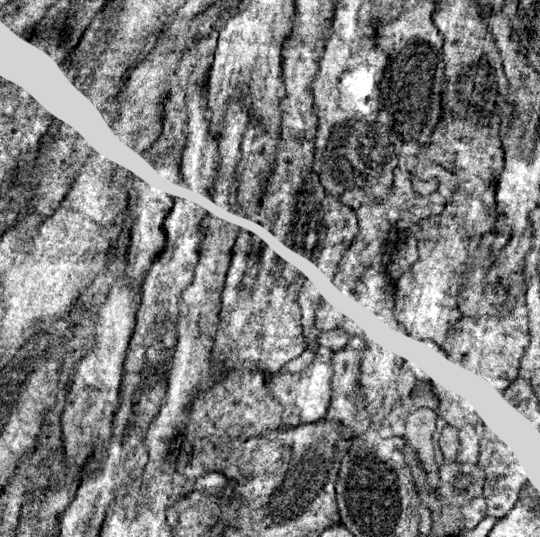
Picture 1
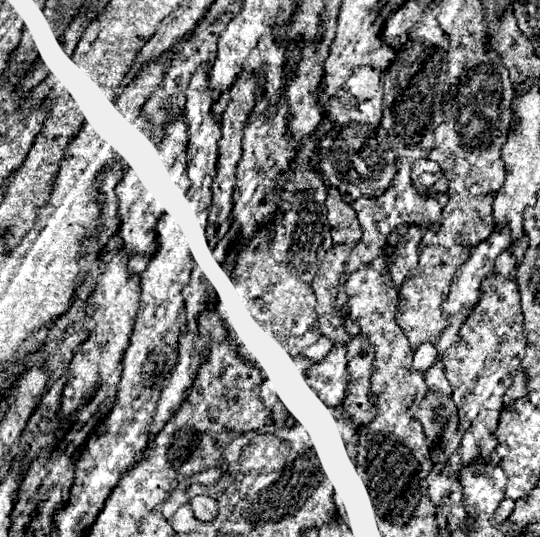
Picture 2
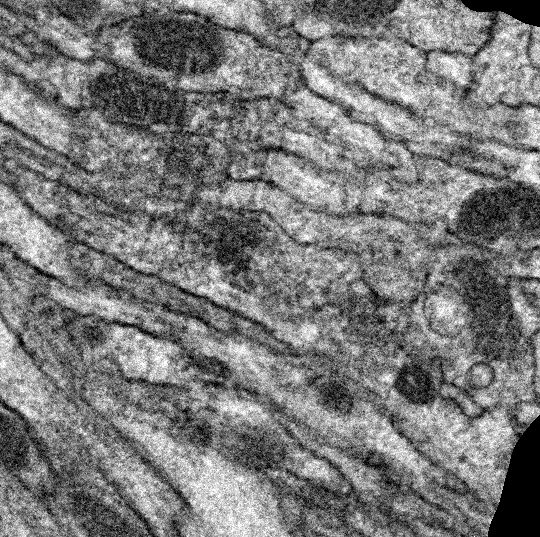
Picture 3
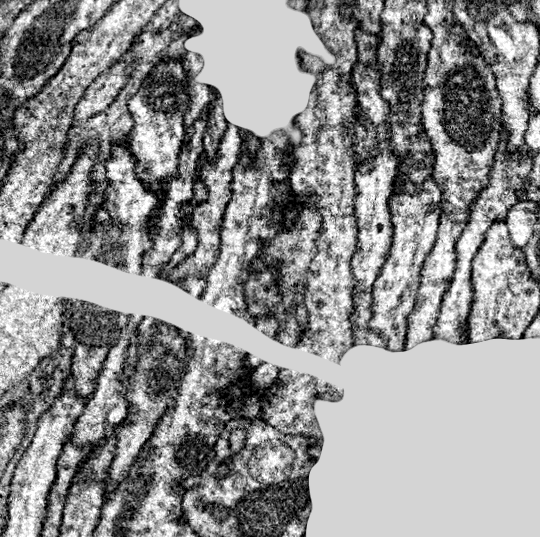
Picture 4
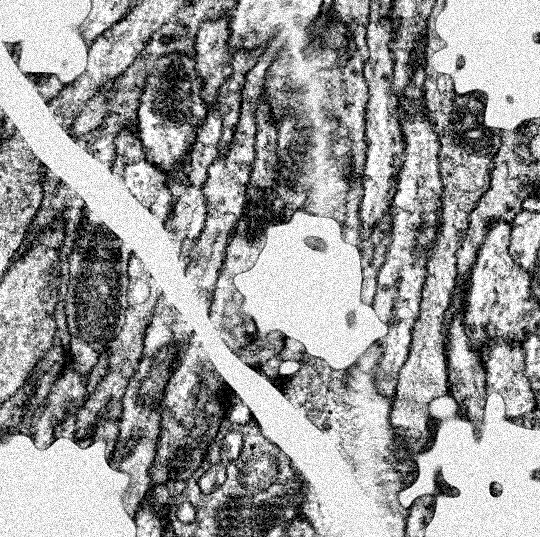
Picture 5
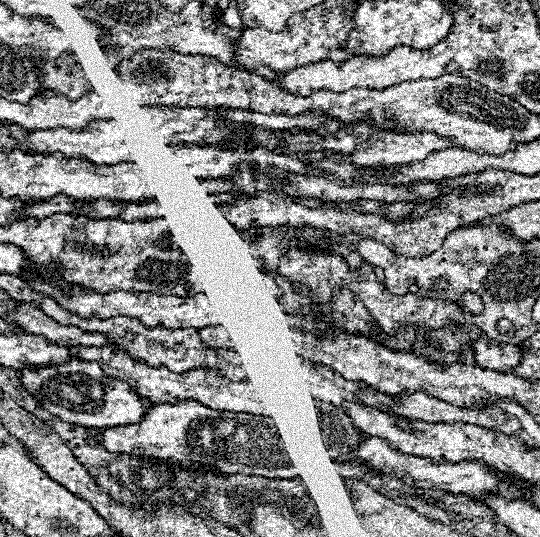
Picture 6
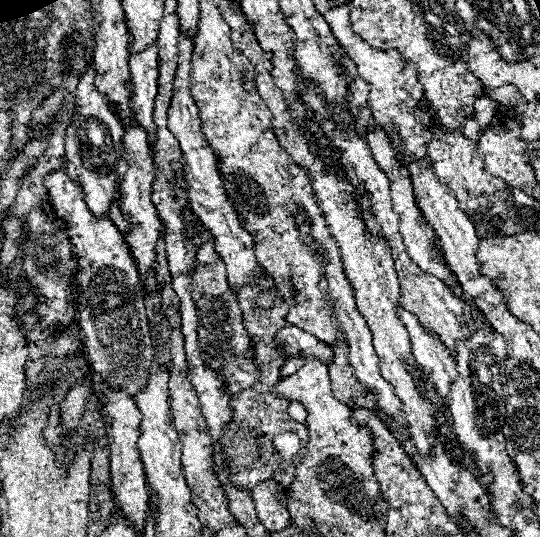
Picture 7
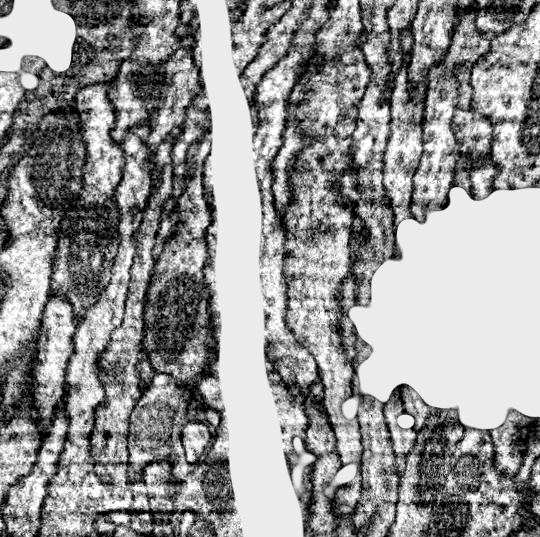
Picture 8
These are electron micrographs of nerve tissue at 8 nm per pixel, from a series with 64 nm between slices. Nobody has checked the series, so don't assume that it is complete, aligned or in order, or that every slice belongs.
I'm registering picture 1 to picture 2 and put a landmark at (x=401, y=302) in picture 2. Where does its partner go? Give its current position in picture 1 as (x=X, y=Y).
(x=399, y=299)

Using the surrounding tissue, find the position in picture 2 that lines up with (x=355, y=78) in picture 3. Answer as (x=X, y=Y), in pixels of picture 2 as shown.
(x=480, y=300)

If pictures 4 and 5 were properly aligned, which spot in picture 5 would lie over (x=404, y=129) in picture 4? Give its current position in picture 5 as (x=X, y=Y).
(x=410, y=132)

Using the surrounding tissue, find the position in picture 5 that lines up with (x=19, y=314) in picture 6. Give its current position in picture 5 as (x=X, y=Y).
(x=255, y=31)

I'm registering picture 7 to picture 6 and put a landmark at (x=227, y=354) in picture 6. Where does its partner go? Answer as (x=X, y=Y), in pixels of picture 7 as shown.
(x=198, y=280)

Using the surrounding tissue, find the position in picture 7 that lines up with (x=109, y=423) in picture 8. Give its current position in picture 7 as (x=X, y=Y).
(x=198, y=467)

